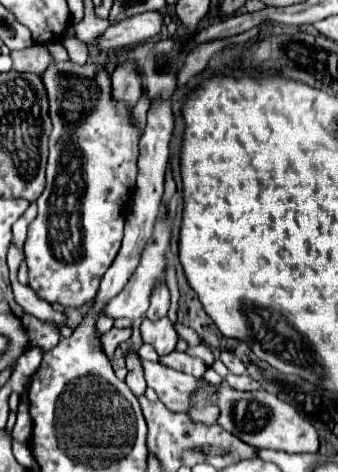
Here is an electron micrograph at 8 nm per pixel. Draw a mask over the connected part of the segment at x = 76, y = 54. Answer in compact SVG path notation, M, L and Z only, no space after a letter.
M76 37L65 39L63 44L68 51L71 61L79 64L84 64L87 61L87 46Z

